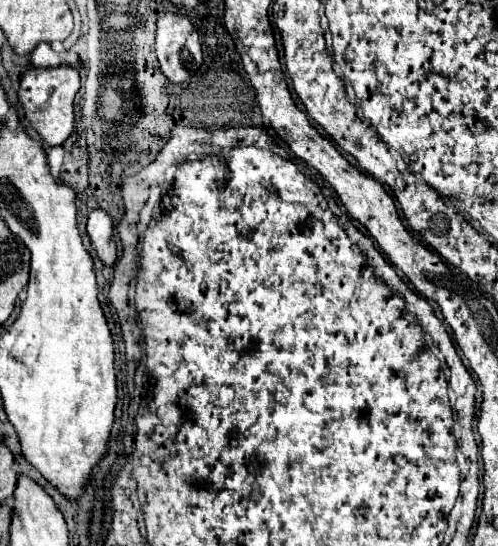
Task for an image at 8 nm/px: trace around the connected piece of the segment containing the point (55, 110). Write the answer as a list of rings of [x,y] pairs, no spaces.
[[[53,67],[53,69],[27,69],[21,77],[19,101],[25,107],[27,121],[35,127],[41,139],[55,147],[63,145],[73,131],[75,123],[75,95],[79,91],[79,73],[73,67]]]

